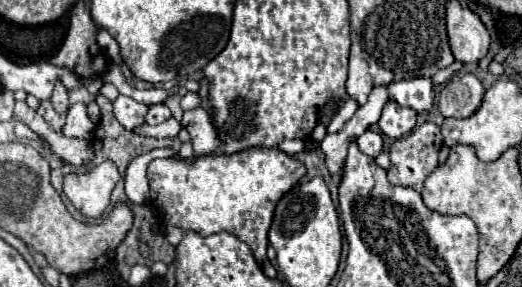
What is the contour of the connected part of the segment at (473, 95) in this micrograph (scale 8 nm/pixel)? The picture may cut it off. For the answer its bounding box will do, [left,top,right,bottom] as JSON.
[438,72,482,118]

